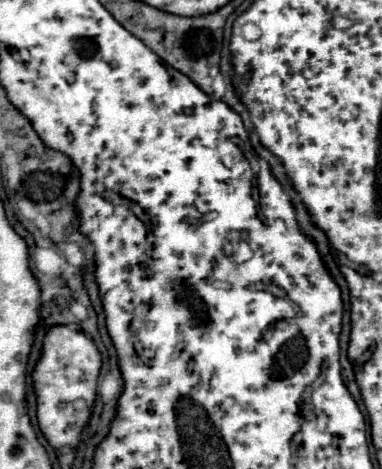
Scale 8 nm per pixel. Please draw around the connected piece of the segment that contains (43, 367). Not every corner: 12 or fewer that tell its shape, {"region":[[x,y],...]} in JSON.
{"region":[[48,328],[32,377],[38,426],[74,450],[102,356],[84,332]]}

